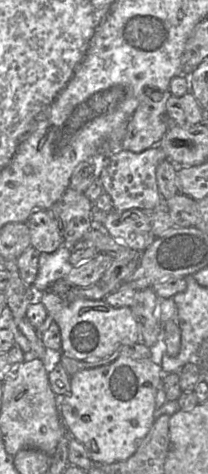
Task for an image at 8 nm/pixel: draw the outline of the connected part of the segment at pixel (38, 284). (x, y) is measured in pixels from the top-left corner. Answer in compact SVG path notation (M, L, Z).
M60 246L52 253L40 253L38 261L38 273L31 285L36 293L43 293L50 286L71 271L73 266L69 262L72 247Z

